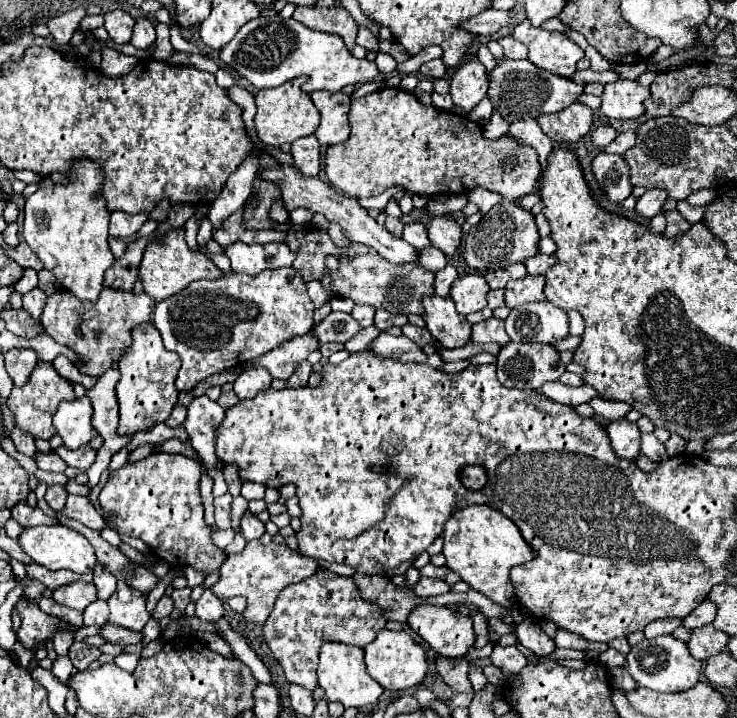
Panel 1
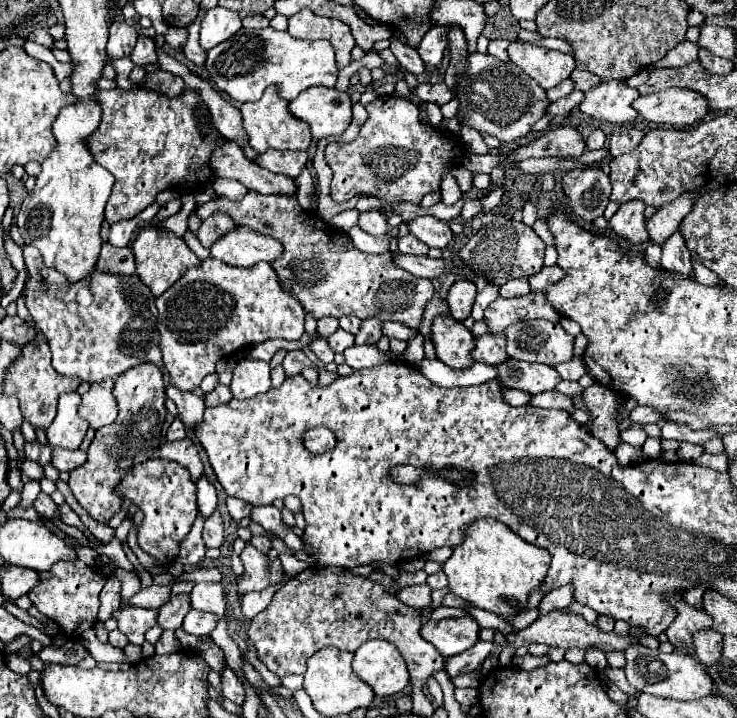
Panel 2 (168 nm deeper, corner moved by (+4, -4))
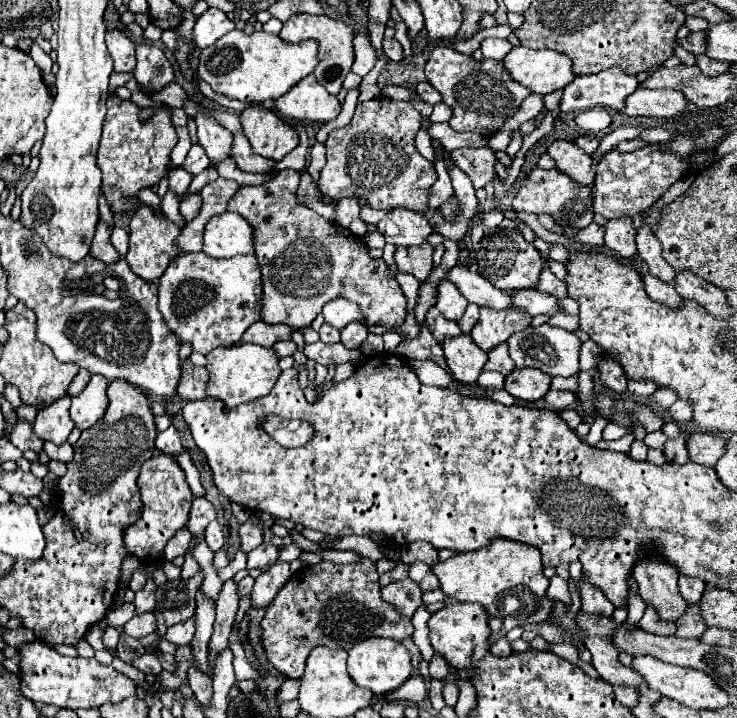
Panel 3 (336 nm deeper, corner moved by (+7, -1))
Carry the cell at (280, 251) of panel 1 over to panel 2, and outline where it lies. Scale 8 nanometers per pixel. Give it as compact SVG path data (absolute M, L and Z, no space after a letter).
M237 225L211 245L211 255L233 267L253 267L259 261L275 261L283 247L275 237L263 235L251 227Z

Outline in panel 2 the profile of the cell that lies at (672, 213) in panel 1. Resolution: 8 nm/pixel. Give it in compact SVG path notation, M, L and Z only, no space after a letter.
M673 233L665 245L663 245L663 257L661 257L661 267L669 273L675 273L675 275L681 275L681 277L687 277L687 279L693 279L695 271L693 271L693 265L691 265L691 259L689 259L689 251L683 243L683 237L681 233Z

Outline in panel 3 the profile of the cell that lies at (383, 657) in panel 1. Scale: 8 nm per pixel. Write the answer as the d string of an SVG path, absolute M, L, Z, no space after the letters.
M366 638L348 650L348 674L358 686L372 690L372 694L388 694L412 676L410 652L400 642L388 638Z

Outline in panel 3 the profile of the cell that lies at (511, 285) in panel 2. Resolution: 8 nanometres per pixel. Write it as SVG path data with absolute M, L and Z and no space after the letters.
M522 288L522 290L512 290L512 304L526 308L530 316L538 314L556 314L558 312L558 300L552 294L540 292L536 288Z

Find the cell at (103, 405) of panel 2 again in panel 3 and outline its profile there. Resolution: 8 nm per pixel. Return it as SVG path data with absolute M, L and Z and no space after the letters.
M94 374L86 388L72 396L72 406L70 406L70 418L74 420L76 428L86 430L94 426L108 410L108 396L106 396L108 380L100 374Z

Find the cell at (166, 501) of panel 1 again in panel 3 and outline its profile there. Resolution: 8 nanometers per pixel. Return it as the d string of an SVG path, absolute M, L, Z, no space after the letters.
M168 454L152 456L150 460L142 464L142 470L138 476L138 488L140 488L144 510L140 520L124 531L124 546L142 562L160 562L164 558L164 546L168 544L168 540L188 522L192 492L188 488L182 468L174 460L174 456L168 456Z

